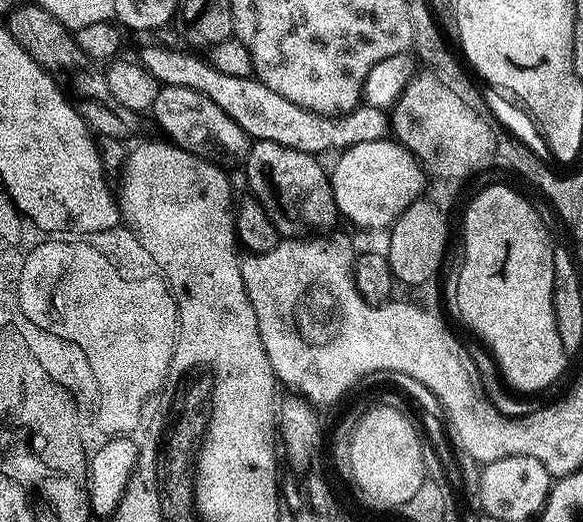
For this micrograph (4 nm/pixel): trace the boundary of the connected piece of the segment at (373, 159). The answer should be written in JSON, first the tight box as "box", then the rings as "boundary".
{"box":[329,137,428,231],"boundary":[[[383,137],[356,143],[343,149],[337,156],[334,170],[332,166],[329,171],[336,208],[343,219],[347,218],[362,230],[385,231],[412,203],[423,197],[422,189],[426,186],[428,175],[397,141]]]}

